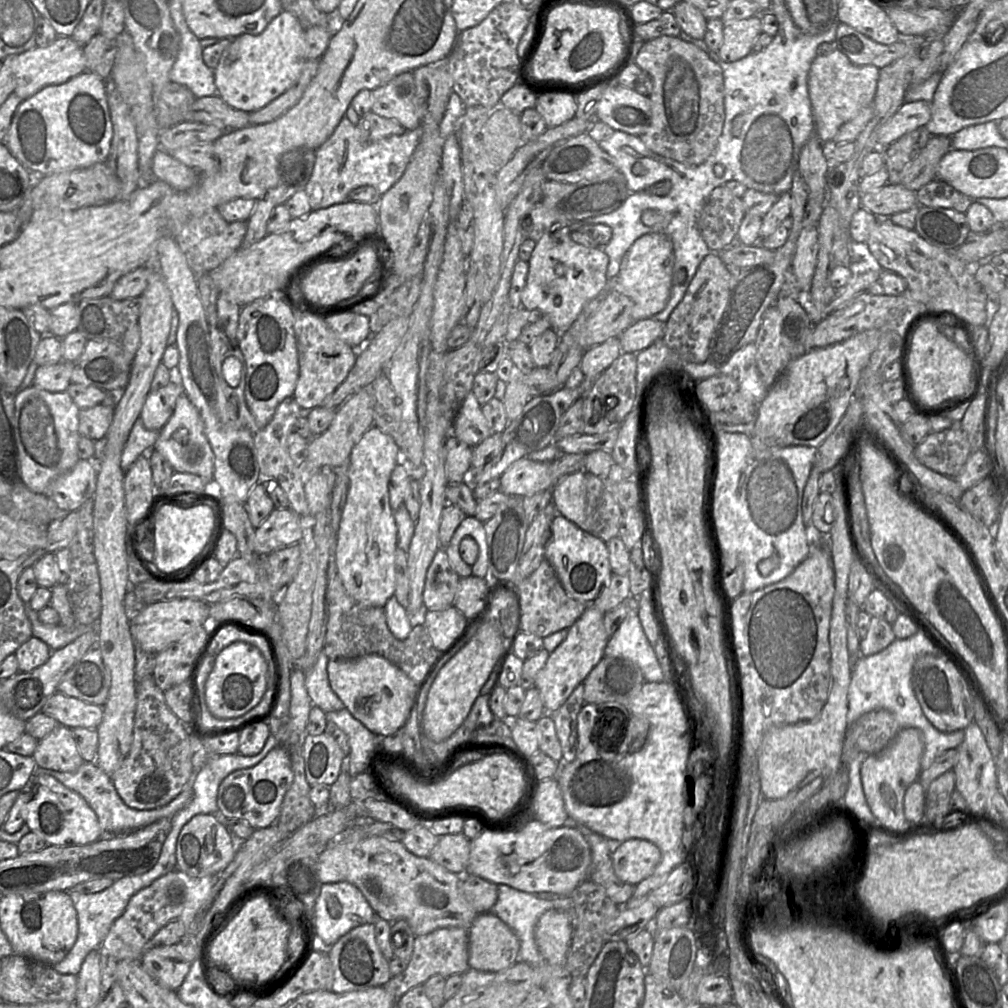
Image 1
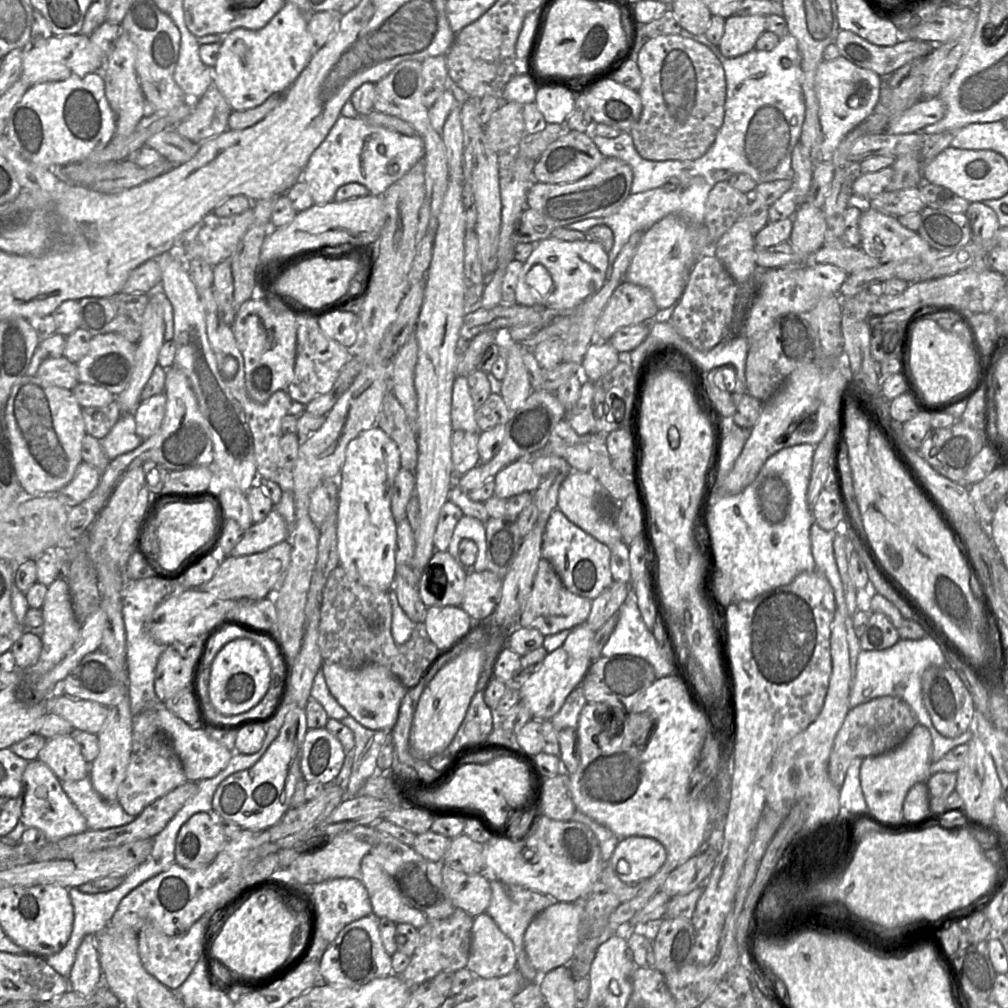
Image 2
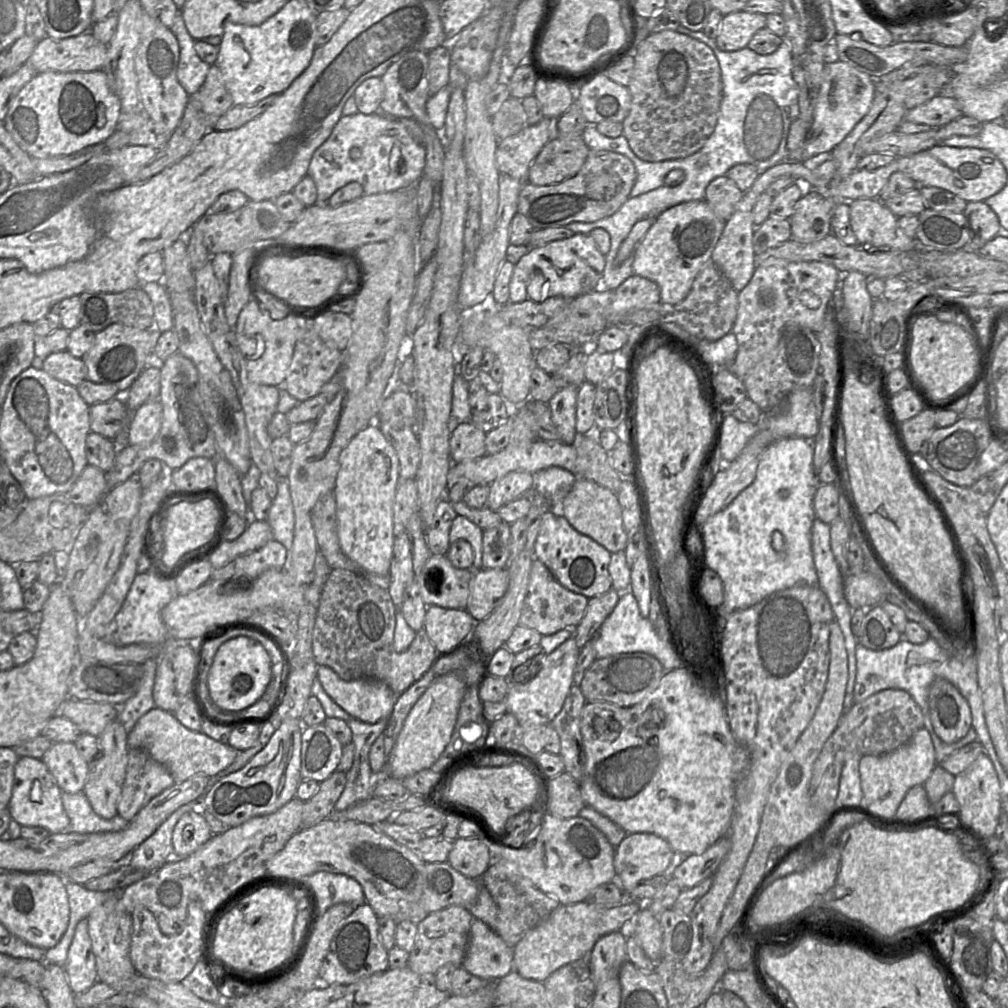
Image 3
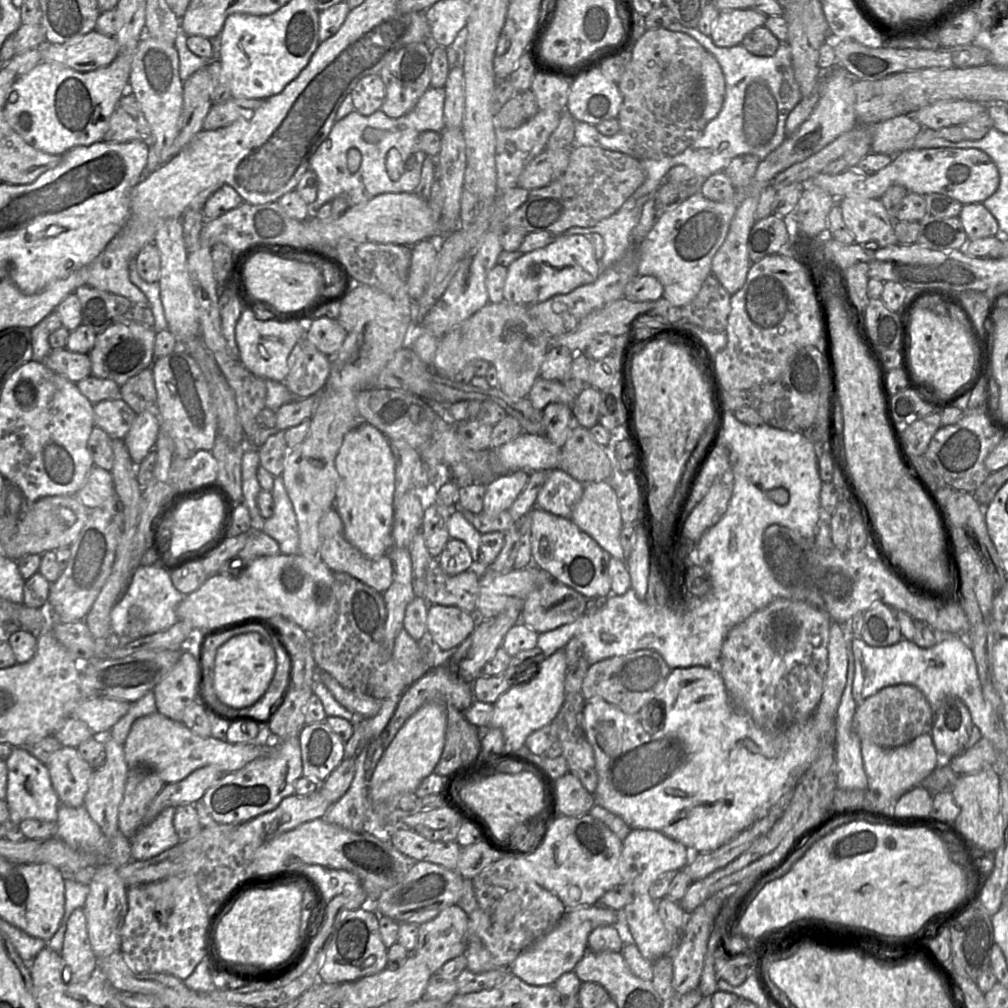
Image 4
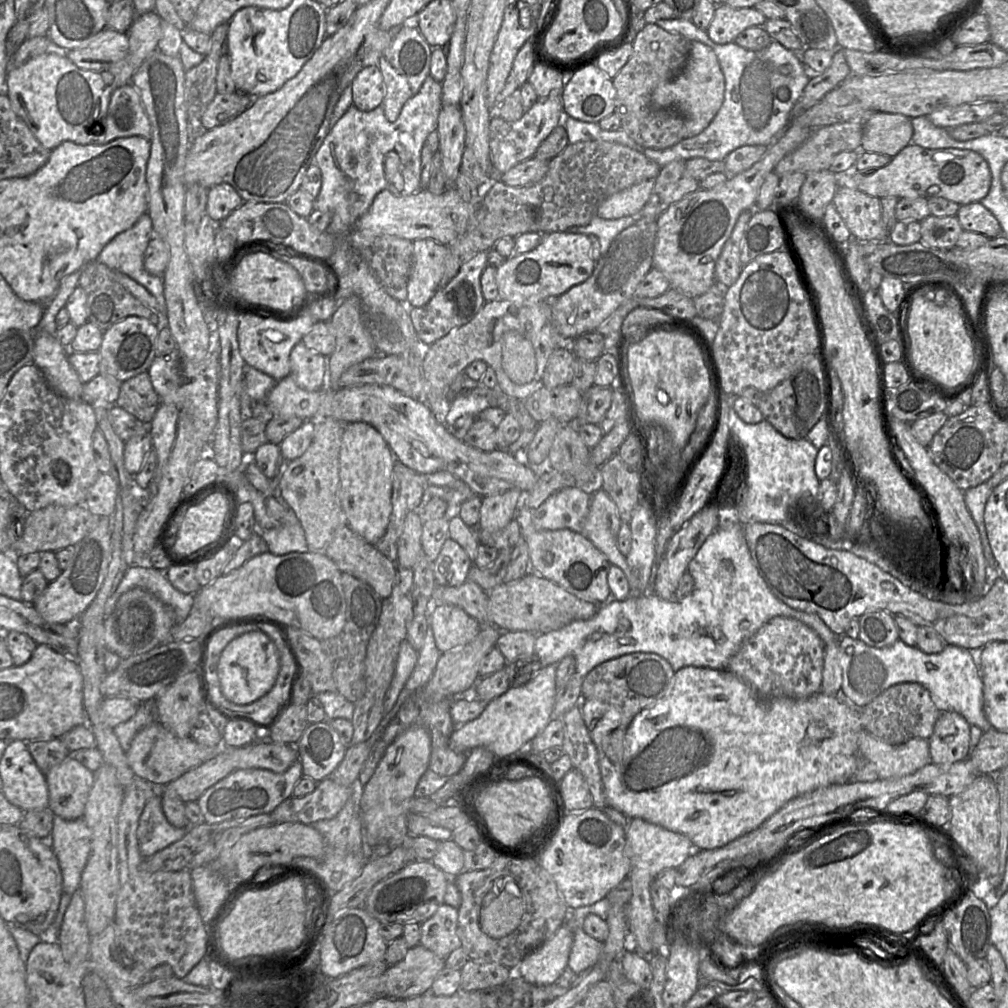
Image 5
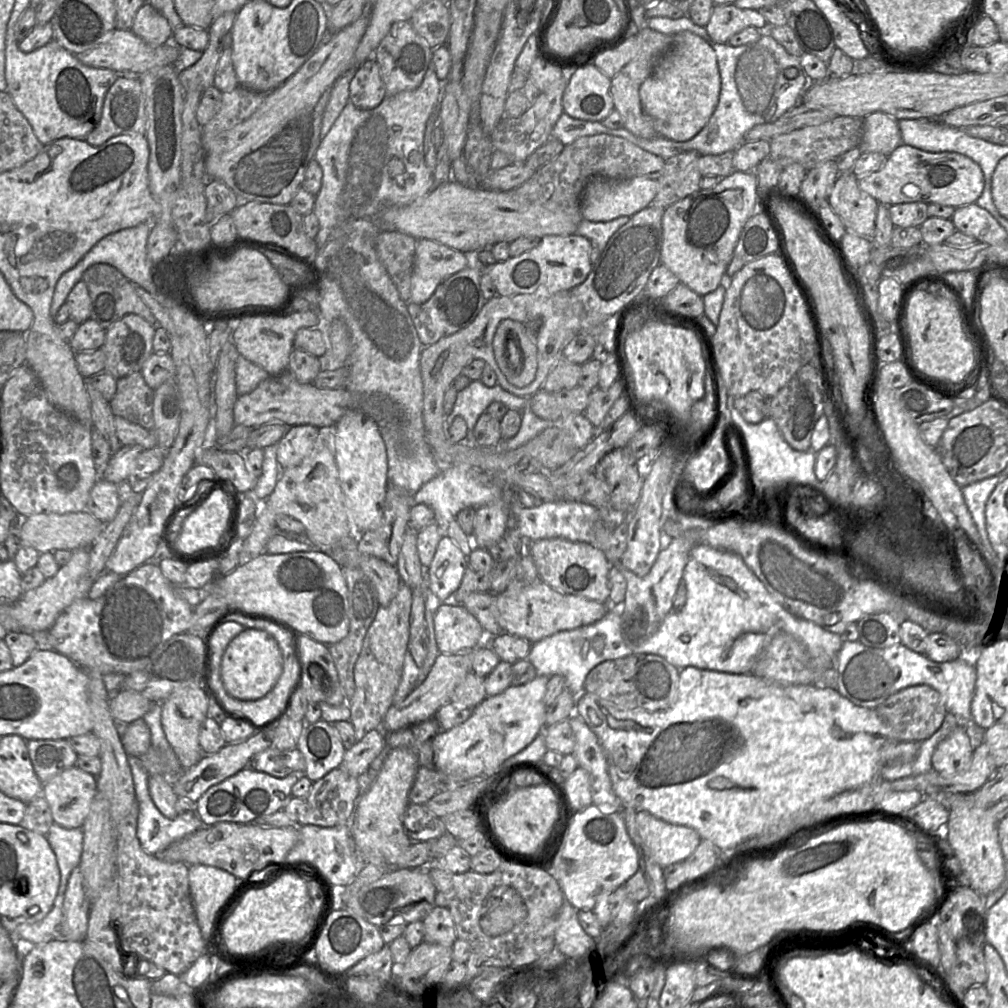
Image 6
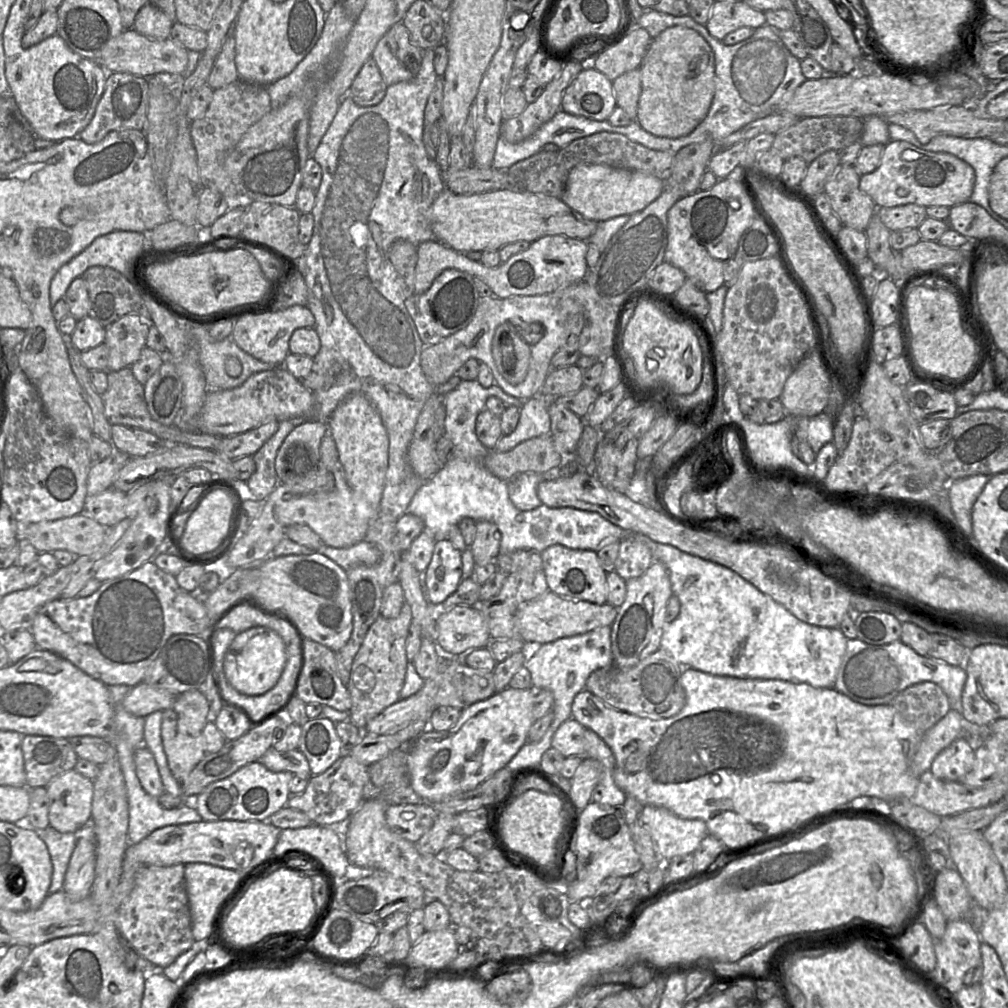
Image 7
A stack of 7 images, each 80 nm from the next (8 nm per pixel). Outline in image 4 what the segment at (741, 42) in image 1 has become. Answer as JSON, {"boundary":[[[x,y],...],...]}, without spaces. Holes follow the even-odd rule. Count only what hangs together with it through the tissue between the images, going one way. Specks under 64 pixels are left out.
{"boundary":[[[747,9],[719,10],[720,13],[713,26],[710,37],[718,47],[732,47],[741,44],[750,31],[765,25],[765,14]]]}

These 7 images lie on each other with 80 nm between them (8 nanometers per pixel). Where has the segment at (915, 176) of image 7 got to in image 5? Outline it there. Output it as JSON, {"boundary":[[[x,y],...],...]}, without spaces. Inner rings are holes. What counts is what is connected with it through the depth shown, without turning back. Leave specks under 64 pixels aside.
{"boundary":[[[910,143],[891,162],[879,169],[858,171],[853,168],[842,178],[858,190],[880,199],[895,196],[899,199],[924,197],[945,198],[957,204],[980,202],[989,193],[992,175],[987,161],[977,152],[966,149],[926,149]]]}

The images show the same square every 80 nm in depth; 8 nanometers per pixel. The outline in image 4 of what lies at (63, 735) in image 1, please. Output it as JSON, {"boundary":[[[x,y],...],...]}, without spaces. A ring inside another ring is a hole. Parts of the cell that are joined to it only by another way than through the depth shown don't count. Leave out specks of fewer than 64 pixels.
{"boundary":[[[62,746],[50,756],[46,766],[60,804],[84,805],[94,769],[79,755],[77,748]]]}

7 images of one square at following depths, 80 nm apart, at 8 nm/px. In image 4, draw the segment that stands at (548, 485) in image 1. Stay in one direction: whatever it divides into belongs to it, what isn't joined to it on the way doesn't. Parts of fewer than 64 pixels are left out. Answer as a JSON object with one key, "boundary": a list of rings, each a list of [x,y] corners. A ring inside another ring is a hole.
{"boundary":[[[516,471],[498,477],[488,486],[483,501],[486,514],[498,514],[508,510],[529,481],[530,473]]]}

